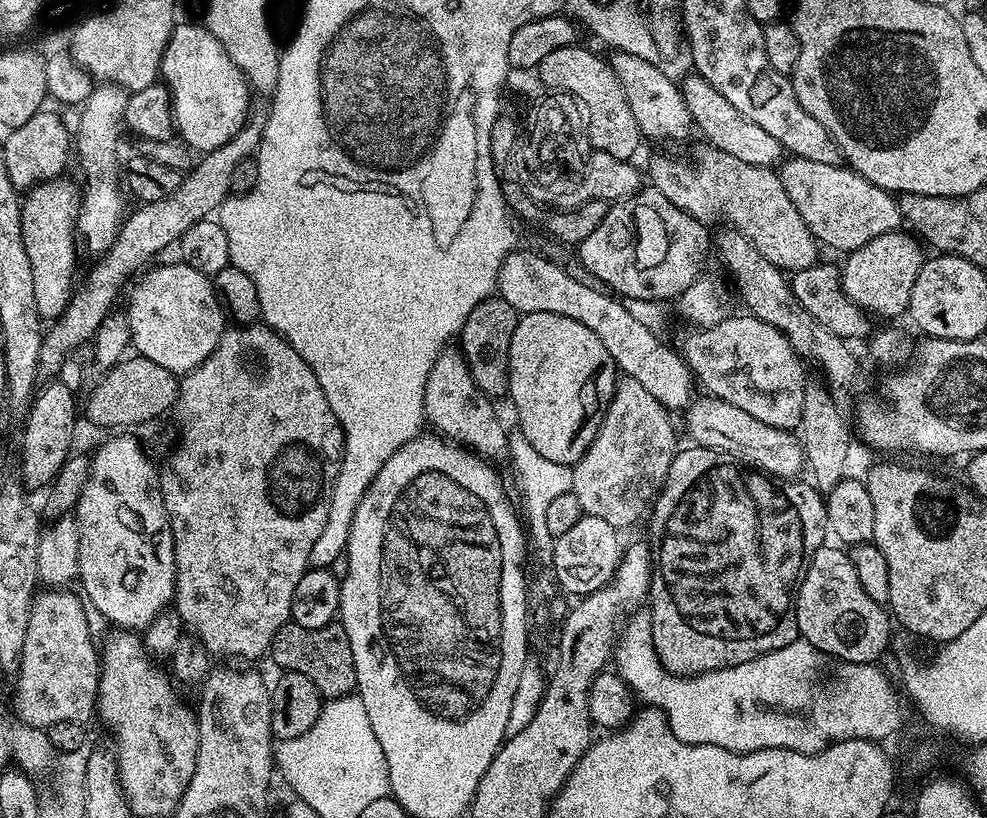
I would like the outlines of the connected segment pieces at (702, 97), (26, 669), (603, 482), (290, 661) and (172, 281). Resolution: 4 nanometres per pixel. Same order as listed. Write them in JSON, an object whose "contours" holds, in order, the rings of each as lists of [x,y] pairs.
{"contours":[[[[699,74],[691,75],[682,80],[682,91],[686,106],[692,115],[695,131],[701,132],[711,147],[739,158],[741,162],[750,162],[750,166],[772,168],[779,165],[782,160],[782,149],[778,138],[762,130],[762,126],[750,122],[746,114],[734,110],[731,102],[726,102],[726,98],[722,98],[722,94],[718,94],[718,90],[714,90],[714,86],[710,86],[710,82],[706,82]]],[[[44,590],[32,601],[30,620],[26,626],[26,642],[22,642],[20,668],[14,677],[16,693],[12,696],[12,708],[20,719],[17,721],[30,728],[46,730],[54,726],[54,722],[87,725],[88,719],[93,719],[94,716],[102,656],[98,651],[98,644],[92,641],[92,628],[88,625],[89,609],[85,601],[68,591],[72,590]]],[[[621,375],[616,381],[616,389],[608,403],[606,414],[602,418],[602,426],[594,438],[594,442],[582,454],[580,461],[571,465],[572,484],[570,490],[578,498],[585,516],[602,518],[602,522],[610,522],[618,530],[625,530],[631,524],[645,519],[659,491],[664,487],[664,479],[676,457],[676,432],[672,429],[669,409],[664,408],[634,378]]],[[[291,622],[283,624],[272,639],[271,656],[280,670],[306,674],[321,697],[328,700],[349,695],[355,689],[354,654],[350,654],[350,638],[346,638],[346,630],[339,622],[321,628],[307,628]]],[[[175,263],[145,271],[139,277],[140,285],[128,300],[126,315],[132,330],[131,347],[139,355],[171,372],[187,374],[214,354],[226,331],[226,309],[209,277],[186,263]]]]}

